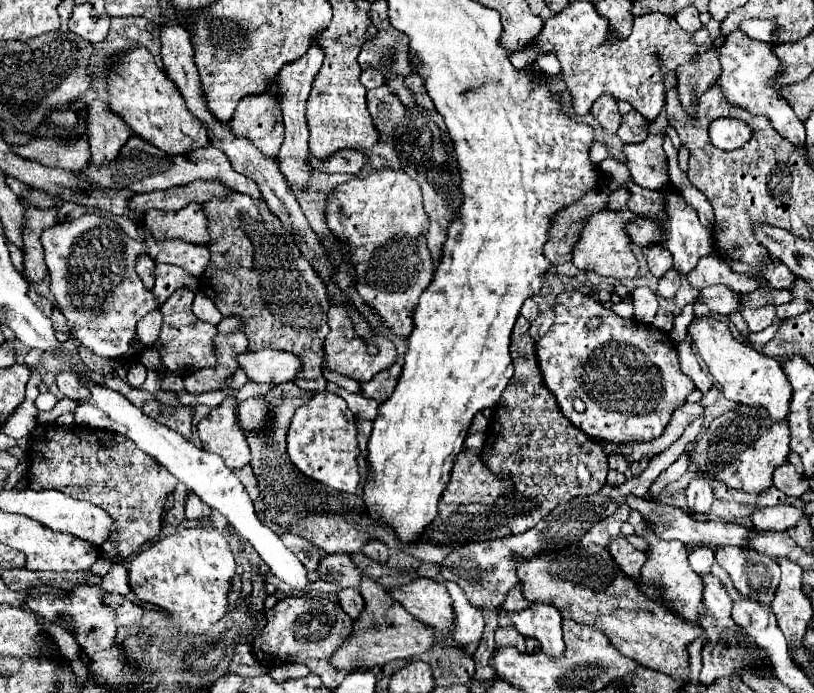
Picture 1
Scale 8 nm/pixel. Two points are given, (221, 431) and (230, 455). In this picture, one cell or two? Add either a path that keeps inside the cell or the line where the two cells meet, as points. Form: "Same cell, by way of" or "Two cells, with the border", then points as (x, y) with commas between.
Same cell, by way of (229, 444)

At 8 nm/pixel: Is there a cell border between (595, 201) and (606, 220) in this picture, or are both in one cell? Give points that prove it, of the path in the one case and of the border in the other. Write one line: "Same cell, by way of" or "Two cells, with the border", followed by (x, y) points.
Two cells, with the border (572, 261), (572, 248), (574, 248), (574, 244), (580, 238), (584, 222), (590, 214), (595, 214), (605, 209)

